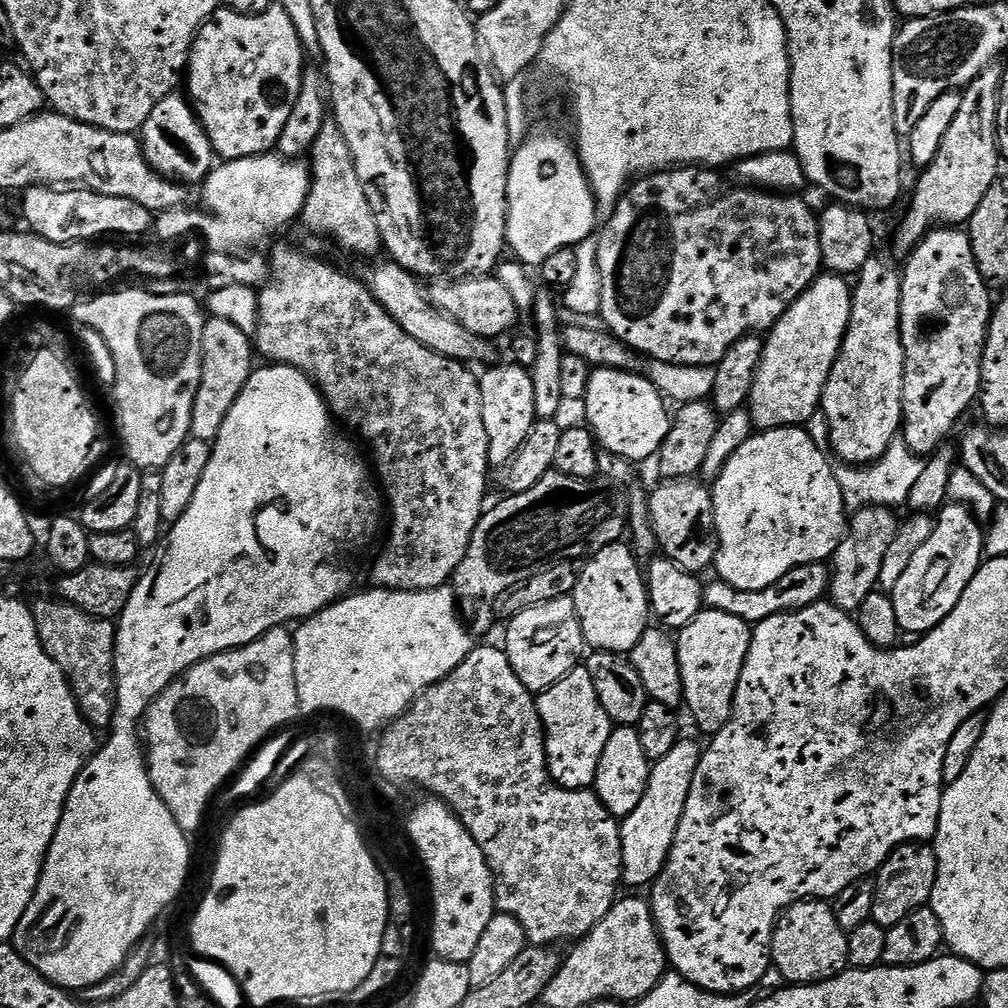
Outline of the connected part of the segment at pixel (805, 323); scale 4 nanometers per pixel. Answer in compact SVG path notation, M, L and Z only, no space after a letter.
M831 274L817 276L816 281L792 303L790 310L786 310L786 314L782 314L779 322L767 333L762 362L756 371L754 386L746 405L753 429L769 432L771 428L804 426L812 416L820 412L822 390L826 386L826 378L830 378L830 370L840 352L850 322L852 289L853 285L845 277Z

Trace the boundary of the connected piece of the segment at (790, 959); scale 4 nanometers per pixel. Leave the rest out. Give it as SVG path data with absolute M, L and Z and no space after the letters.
M800 900L792 904L776 920L776 928L772 931L771 967L776 968L789 985L817 984L826 982L838 974L848 971L848 933L838 926L838 918L834 918L831 903L823 900Z

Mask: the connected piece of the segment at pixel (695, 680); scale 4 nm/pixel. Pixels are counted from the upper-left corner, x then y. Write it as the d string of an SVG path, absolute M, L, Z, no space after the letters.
M712 608L702 610L686 627L679 629L676 649L682 666L684 704L693 722L707 734L720 732L730 722L732 700L750 650L752 629L753 625L742 618Z

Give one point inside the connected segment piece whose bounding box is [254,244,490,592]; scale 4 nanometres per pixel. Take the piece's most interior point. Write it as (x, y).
(421, 413)

